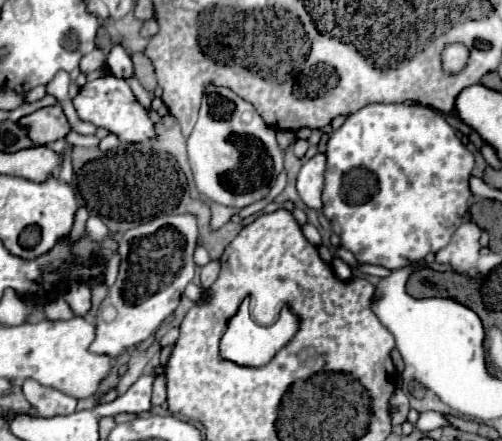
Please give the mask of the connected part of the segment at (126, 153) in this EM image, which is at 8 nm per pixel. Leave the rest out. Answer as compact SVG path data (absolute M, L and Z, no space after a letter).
M151 143L135 147L123 147L113 151L99 151L99 147L75 147L73 149L73 171L81 197L89 215L101 215L113 233L123 233L131 225L139 225L145 219L167 213L193 213L197 217L199 229L205 233L205 247L211 259L219 259L223 249L241 231L237 223L225 223L221 229L211 231L211 209L199 199L191 199L185 175L179 171L177 161L169 153L155 151Z

